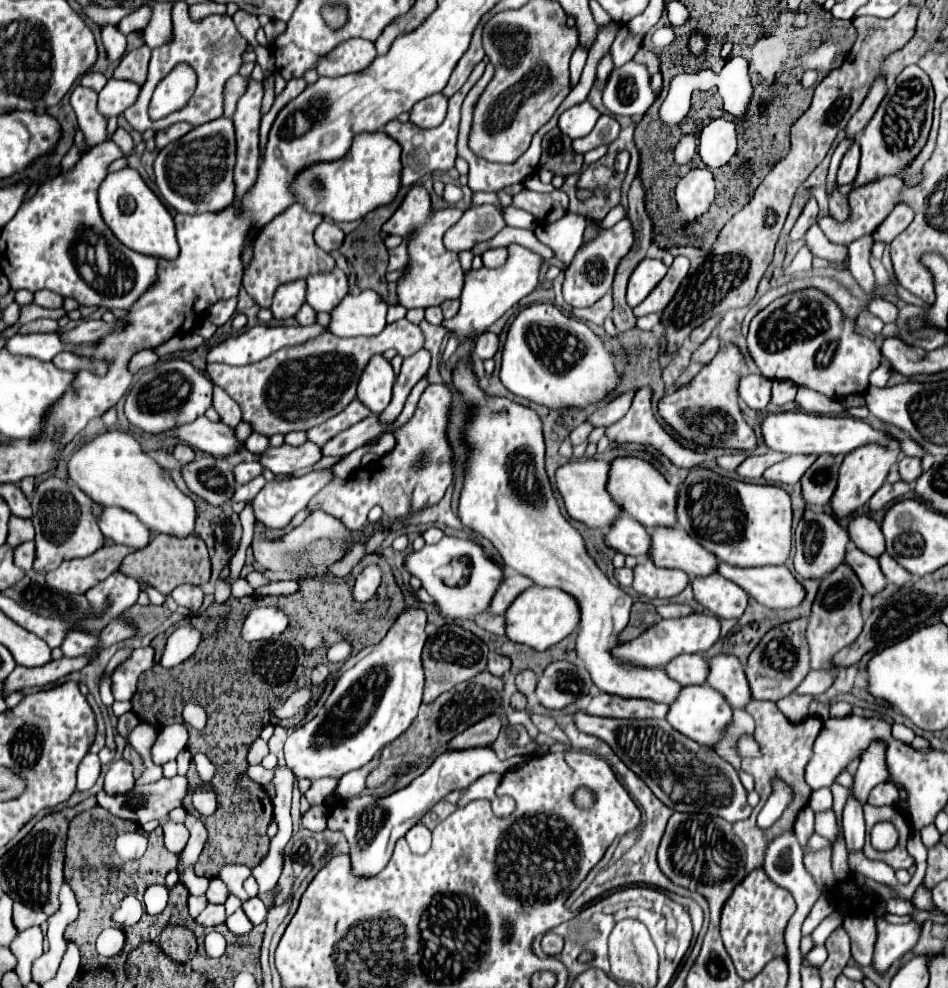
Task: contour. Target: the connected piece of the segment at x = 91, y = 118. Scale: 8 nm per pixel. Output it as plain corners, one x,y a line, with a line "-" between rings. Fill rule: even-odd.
75,86
69,102
77,114
79,128
85,134
87,146
103,142
107,136
107,130
105,130
107,118
97,112
97,92
85,86

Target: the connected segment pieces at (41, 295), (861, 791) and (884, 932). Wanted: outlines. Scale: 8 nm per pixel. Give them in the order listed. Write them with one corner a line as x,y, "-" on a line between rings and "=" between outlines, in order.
39,290
35,294
35,304
43,306
43,308
61,308
63,304
63,298
59,294
53,294
49,290
=
873,742
867,752
861,756
859,770
855,774
855,784
853,784
853,796
865,804
869,792
879,784
887,782
887,768
885,768
885,744
=
877,918
877,944
873,966
879,972
885,972
895,960
913,950
921,936
921,930
923,924
917,920
911,920
907,924
889,924

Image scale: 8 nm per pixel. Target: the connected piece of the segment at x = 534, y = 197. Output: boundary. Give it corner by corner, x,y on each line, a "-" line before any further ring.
523,190
513,196
511,206
527,210
529,214
533,214
537,224
545,226
557,222
559,218
565,216
565,212
569,212
569,198
561,190
553,190
551,194

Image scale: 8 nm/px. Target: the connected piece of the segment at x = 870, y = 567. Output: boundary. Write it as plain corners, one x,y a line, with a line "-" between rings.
849,548
845,562
855,570
855,574
859,576
859,580
861,580
861,584
863,584
863,588
865,588
867,594
875,596
881,590
885,590
885,586
887,586
885,574
881,574
881,568
879,568
877,558
865,556
857,548

